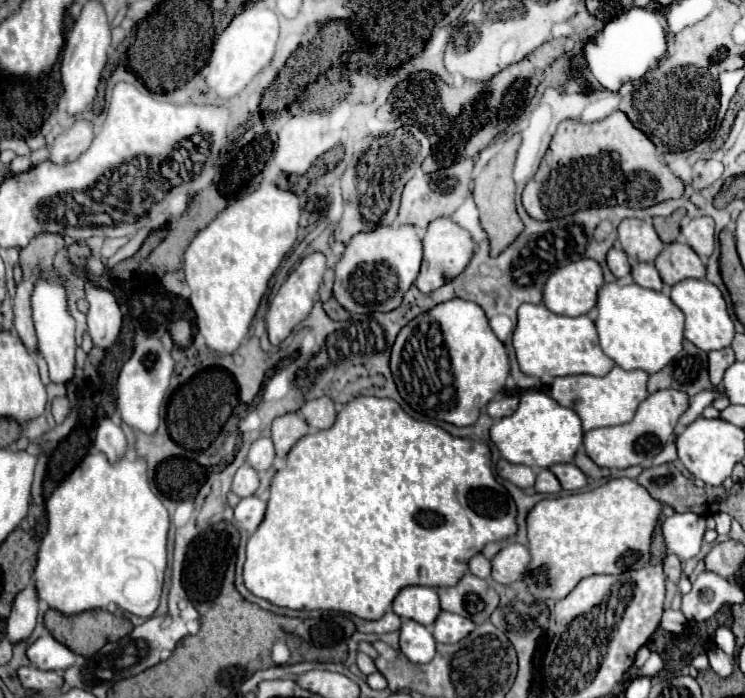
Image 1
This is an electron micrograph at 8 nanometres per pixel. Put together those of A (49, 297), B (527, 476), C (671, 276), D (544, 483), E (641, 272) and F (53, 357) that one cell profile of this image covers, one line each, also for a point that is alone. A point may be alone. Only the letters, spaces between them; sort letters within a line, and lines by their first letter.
A F
B
C
D
E

